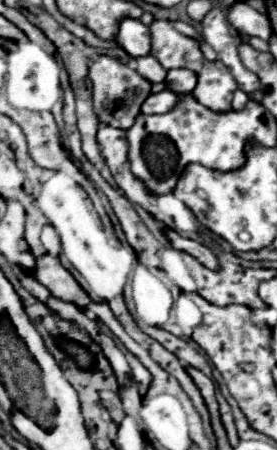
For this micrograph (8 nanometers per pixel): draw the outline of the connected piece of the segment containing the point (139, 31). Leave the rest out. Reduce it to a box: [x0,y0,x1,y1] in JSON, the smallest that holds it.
[117,19,151,57]

